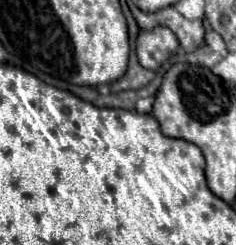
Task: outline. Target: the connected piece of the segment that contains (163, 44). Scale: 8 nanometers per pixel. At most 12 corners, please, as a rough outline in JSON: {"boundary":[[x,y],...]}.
{"boundary":[[166,27],[142,31],[136,49],[140,65],[158,71],[178,49]]}

